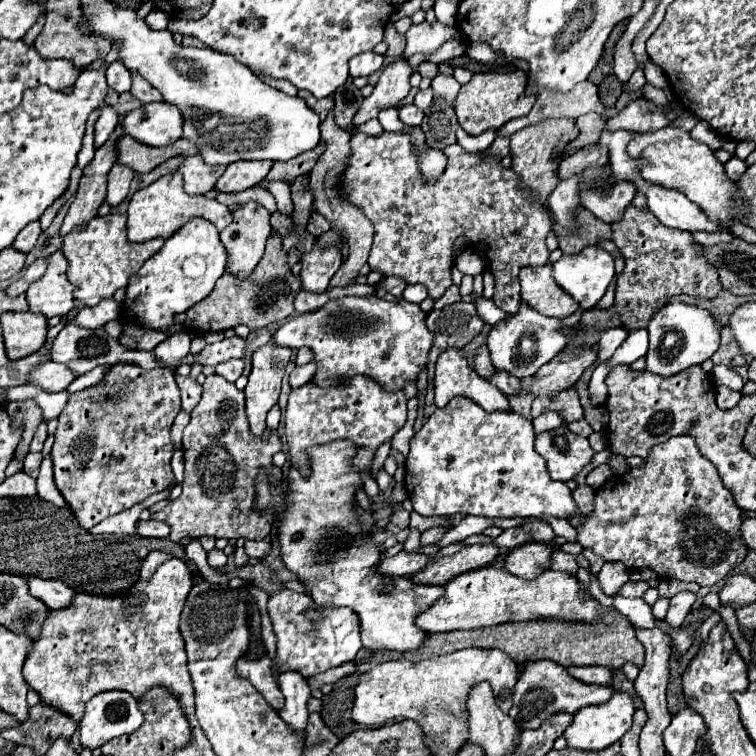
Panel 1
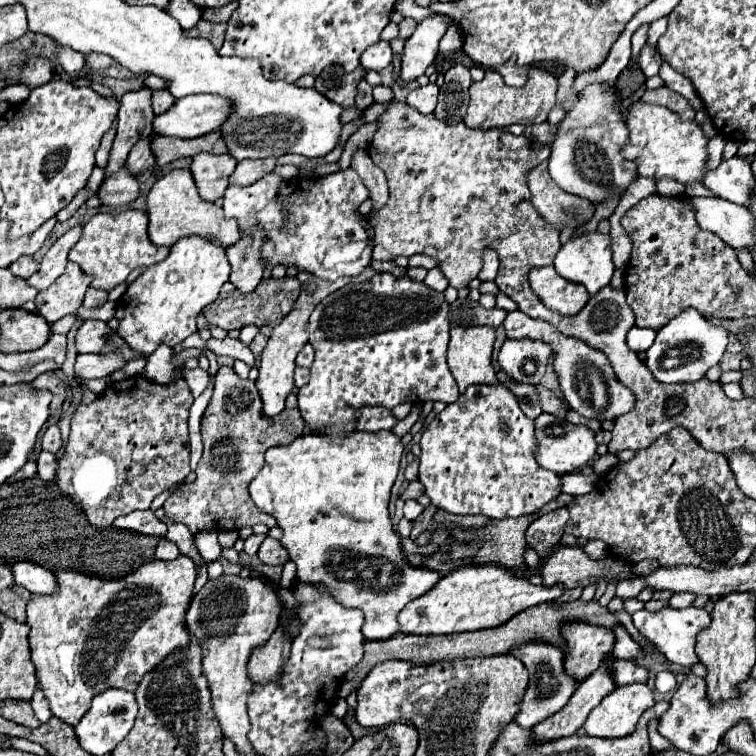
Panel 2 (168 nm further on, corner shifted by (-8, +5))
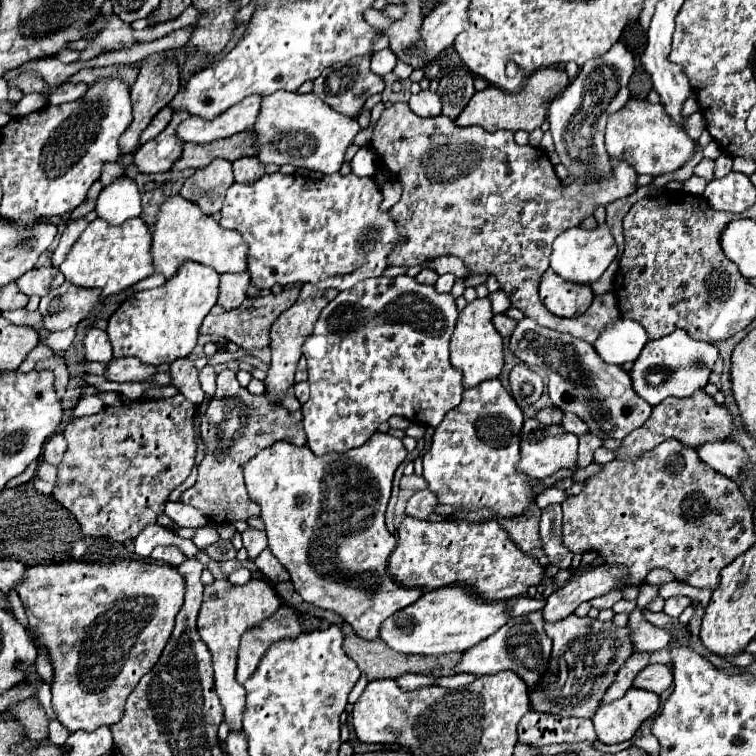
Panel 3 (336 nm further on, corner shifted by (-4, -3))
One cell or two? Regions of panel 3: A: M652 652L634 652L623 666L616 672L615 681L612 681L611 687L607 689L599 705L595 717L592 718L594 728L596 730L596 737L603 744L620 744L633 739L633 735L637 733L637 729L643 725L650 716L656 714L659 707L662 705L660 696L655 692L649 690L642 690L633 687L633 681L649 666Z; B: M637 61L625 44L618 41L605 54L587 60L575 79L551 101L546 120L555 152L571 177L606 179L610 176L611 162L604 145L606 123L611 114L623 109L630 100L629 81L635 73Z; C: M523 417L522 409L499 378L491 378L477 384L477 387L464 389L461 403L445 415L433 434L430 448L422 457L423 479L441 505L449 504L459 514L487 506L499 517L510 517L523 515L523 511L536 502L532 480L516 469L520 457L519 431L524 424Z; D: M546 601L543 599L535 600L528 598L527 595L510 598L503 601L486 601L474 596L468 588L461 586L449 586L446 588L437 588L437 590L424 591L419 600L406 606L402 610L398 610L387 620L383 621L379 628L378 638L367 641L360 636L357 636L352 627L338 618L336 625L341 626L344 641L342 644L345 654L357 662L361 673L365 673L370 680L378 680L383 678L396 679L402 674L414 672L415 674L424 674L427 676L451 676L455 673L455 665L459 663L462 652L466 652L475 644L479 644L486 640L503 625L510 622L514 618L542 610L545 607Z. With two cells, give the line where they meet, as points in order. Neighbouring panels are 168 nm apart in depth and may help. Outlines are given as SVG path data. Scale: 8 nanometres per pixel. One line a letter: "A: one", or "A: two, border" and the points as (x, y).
A: two, border (632, 687), (621, 697), (601, 704)
B: one
C: one
D: two, border (378, 637), (396, 651), (403, 653), (421, 655), (460, 653)

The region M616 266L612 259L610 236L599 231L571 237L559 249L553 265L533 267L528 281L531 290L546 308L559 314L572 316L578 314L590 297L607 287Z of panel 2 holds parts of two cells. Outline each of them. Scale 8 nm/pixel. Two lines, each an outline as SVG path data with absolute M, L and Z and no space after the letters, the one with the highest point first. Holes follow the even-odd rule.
M594 231L569 238L559 249L553 266L564 280L582 284L587 289L588 296L594 297L599 291L609 285L616 269L612 259L610 236Z
M553 265L533 267L529 272L528 281L539 301L549 310L559 314L578 314L590 300L587 289L582 284L564 280Z

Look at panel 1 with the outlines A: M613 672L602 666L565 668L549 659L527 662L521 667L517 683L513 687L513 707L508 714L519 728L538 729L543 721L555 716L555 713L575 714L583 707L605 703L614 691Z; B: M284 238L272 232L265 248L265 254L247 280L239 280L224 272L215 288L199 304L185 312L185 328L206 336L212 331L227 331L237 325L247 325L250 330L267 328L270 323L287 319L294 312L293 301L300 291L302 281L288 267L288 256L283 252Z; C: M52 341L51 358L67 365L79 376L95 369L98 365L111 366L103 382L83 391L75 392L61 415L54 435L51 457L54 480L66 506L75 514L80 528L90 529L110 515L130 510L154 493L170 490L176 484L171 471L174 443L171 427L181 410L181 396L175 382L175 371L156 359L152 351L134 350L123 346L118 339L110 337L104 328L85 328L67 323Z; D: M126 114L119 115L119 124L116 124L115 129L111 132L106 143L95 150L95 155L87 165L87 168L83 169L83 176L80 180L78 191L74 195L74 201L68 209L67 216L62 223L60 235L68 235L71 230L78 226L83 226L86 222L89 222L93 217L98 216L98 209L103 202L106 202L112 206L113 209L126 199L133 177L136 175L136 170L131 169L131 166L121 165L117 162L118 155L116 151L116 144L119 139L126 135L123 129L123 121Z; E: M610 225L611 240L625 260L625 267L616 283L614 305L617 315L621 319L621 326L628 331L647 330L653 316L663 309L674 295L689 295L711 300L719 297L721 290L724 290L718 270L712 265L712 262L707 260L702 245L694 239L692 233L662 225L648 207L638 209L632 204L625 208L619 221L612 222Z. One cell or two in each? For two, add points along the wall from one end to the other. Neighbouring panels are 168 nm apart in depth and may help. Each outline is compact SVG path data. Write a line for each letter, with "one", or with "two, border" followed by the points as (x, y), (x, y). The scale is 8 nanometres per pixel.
A: two, border (568, 668), (567, 670), (573, 676), (583, 682), (608, 684), (611, 686)
B: one
C: two, border (111, 366), (118, 363), (136, 364), (145, 369), (165, 366)
D: two, border (116, 161), (107, 173), (105, 201)
E: one

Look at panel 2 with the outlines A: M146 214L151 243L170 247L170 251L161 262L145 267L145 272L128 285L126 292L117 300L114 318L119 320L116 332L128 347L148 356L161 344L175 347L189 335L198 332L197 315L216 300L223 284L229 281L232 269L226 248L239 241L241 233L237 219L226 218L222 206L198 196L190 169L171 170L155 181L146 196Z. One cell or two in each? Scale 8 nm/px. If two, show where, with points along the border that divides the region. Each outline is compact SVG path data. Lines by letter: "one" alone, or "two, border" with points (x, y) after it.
A: two, border (169, 246), (185, 235), (197, 234), (213, 238), (225, 249)

